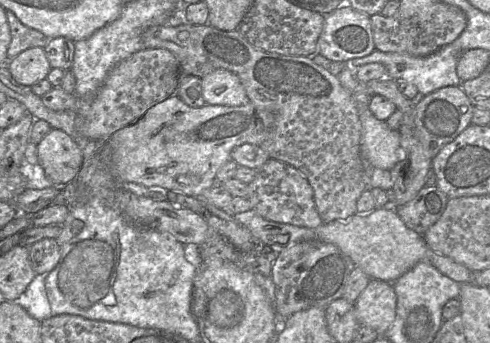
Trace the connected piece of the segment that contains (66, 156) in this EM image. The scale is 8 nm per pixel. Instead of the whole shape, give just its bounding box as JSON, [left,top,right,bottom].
[36,128,83,184]

